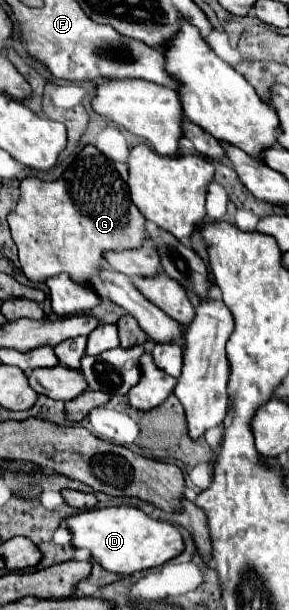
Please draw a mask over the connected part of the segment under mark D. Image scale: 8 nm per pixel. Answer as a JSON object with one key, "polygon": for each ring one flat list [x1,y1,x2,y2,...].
{"polygon":[[101,507,81,511,67,517,63,523,71,533,73,547,89,549,93,561,97,561,105,571,117,575,131,575,137,571,159,567,183,551,183,539,175,525,151,519,137,507]]}

